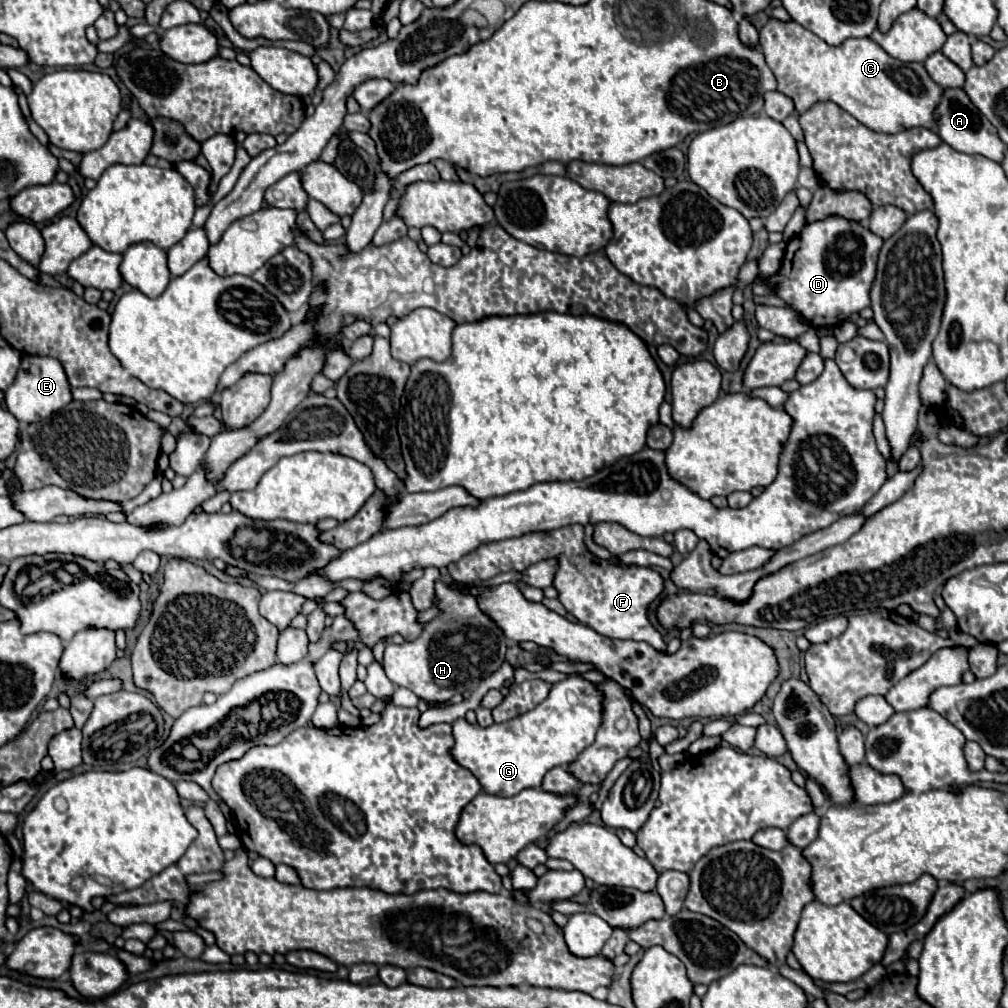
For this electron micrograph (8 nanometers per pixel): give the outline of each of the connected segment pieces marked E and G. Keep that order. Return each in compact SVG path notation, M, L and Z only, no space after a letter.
M25 355L21 359L21 367L15 375L15 381L5 391L7 409L15 415L19 423L35 423L39 419L45 419L53 411L65 407L71 399L73 399L71 387L67 383L63 365L53 357L39 357L39 355Z
M573 673L567 679L553 683L547 699L533 711L505 723L481 727L467 719L451 723L455 745L449 749L451 757L469 769L481 783L485 793L499 797L513 797L523 789L541 787L545 773L557 765L569 765L577 755L595 741L595 733L603 719L603 693L595 683Z

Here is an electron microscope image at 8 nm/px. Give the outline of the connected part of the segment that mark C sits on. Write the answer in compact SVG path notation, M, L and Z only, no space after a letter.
M769 17L759 31L759 45L767 65L777 77L777 91L795 101L797 113L805 113L817 101L831 99L865 127L879 133L899 133L911 127L935 127L933 109L939 103L941 87L929 77L923 63L893 59L871 37L851 37L833 47L795 21Z

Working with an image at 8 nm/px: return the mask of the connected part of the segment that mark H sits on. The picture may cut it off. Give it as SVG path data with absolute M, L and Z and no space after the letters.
M441 579L435 581L435 595L439 597L437 605L443 609L443 613L429 621L419 639L401 645L387 643L383 653L383 669L391 683L413 691L423 701L449 701L455 695L471 693L485 677L489 677L501 667L501 663L505 661L505 635L485 613L481 613L475 597L455 593Z

